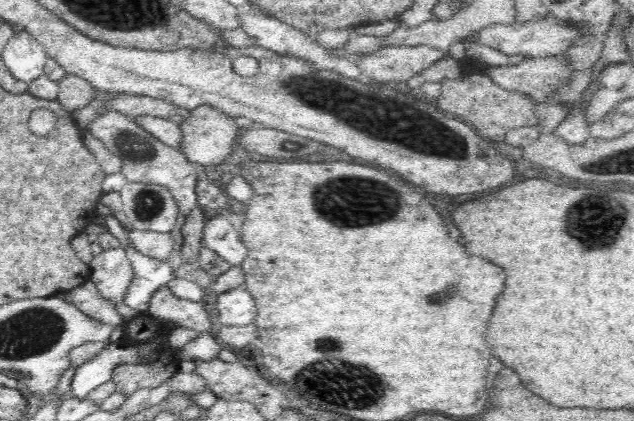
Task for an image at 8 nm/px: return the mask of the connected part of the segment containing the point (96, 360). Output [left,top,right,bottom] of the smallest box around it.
[70,338,138,399]

